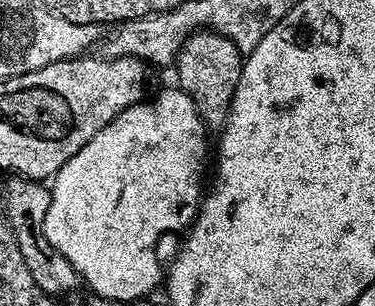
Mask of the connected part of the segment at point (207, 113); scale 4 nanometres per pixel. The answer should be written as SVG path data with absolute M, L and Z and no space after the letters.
M199 30L179 50L179 56L173 63L173 70L179 73L178 89L191 97L208 127L221 128L227 123L233 94L237 92L237 80L241 80L244 57L233 40L216 34L214 30Z

